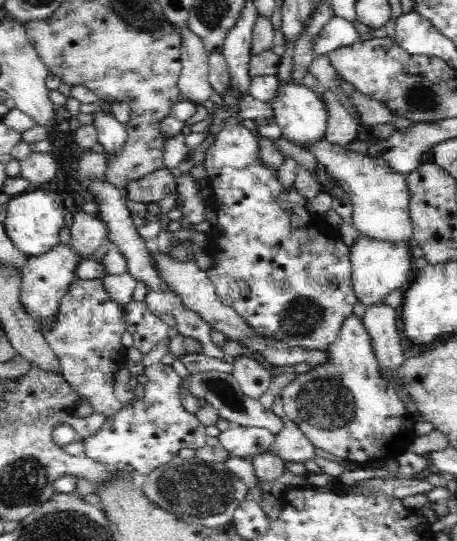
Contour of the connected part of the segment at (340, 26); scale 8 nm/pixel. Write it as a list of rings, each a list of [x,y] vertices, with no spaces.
[[[333,16],[322,29],[320,36],[314,41],[314,55],[329,54],[331,51],[342,46],[350,45],[351,42],[359,41],[361,34],[358,33],[352,21],[344,17]]]

